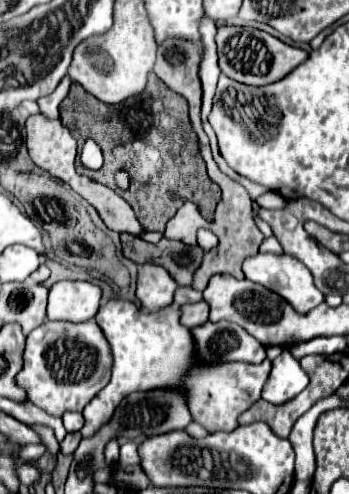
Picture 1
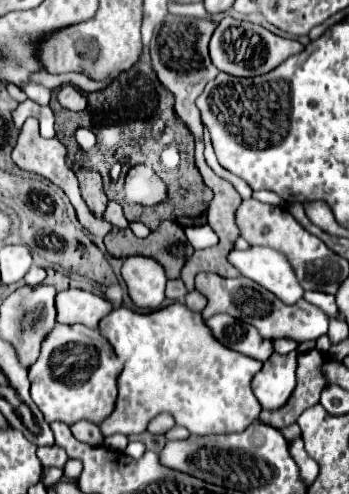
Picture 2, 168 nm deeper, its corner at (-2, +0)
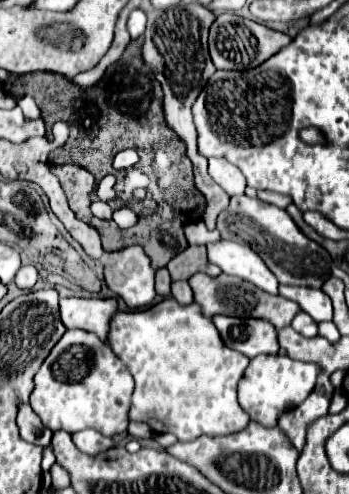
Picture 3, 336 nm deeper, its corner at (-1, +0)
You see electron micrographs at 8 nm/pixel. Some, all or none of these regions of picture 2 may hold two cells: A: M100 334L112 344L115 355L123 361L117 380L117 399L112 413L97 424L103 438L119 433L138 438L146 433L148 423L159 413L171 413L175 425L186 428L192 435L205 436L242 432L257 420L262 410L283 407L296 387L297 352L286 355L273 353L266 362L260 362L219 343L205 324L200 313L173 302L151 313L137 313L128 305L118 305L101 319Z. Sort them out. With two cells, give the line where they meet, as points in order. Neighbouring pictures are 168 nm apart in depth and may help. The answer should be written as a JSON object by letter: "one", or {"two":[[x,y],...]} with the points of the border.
{"A":{"two":[[263,362],[261,368],[251,381],[251,389],[262,409]]}}

